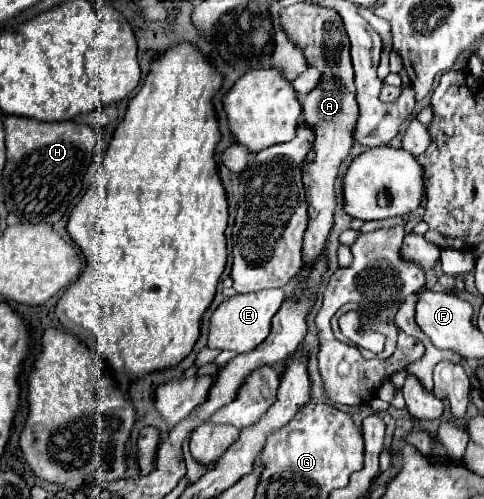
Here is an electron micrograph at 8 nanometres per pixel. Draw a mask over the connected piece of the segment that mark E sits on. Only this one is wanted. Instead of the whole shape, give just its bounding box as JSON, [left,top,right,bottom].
[209,288,285,354]

